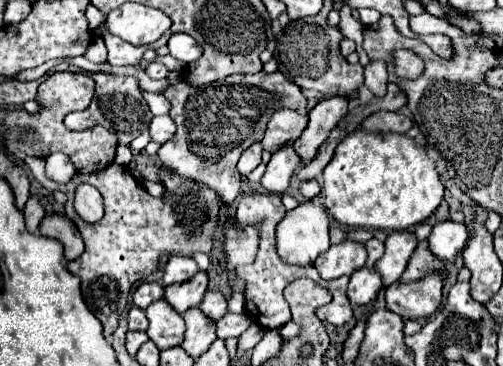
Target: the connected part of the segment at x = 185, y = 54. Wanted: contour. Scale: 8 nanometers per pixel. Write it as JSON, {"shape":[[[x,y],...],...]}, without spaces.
{"shape":[[[185,32],[173,34],[169,38],[167,46],[169,46],[171,56],[175,56],[177,60],[181,60],[185,64],[191,64],[191,62],[195,62],[195,60],[199,60],[203,56],[203,48],[195,42],[195,38],[191,38]]]}

